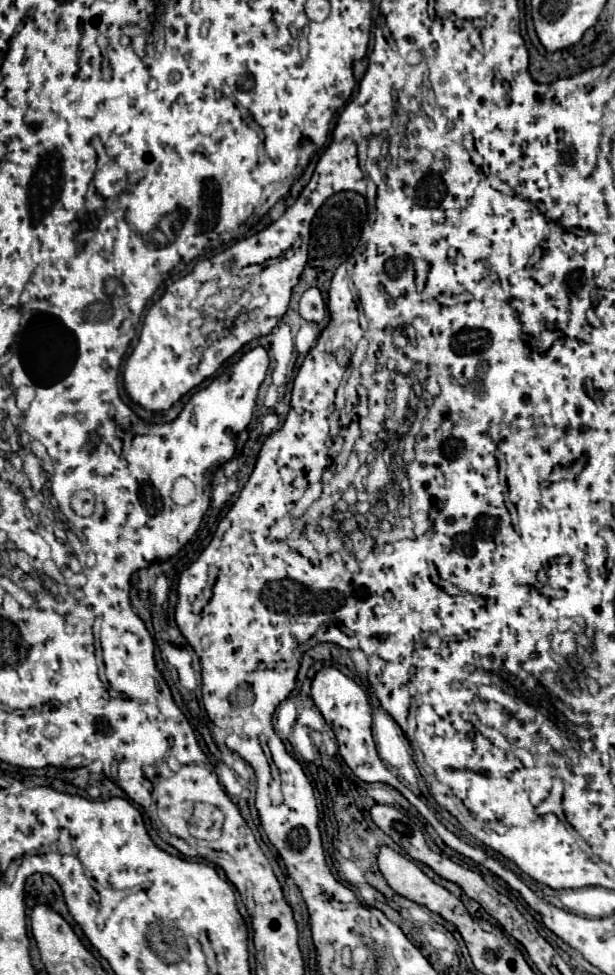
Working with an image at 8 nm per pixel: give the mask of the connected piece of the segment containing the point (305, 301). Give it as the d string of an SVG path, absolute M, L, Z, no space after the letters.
M312 287L308 289L302 299L300 299L300 315L306 319L306 321L316 321L320 323L324 319L324 313L326 313L326 305L324 305L324 299L322 299L322 293Z

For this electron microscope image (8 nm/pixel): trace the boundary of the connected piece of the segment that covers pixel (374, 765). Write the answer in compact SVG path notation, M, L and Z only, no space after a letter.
M324 667L324 669L320 669L320 671L316 673L316 677L314 677L314 681L312 681L311 697L314 699L316 707L320 709L320 713L324 715L326 723L332 727L332 731L334 731L334 735L336 735L336 739L338 739L338 745L340 745L340 755L342 755L342 759L346 761L346 765L352 769L352 773L354 773L356 777L360 777L360 779L366 781L366 783L376 783L376 781L380 781L380 783L388 783L388 785L396 787L396 789L422 813L422 817L436 829L436 833L440 835L440 839L442 839L448 847L452 847L454 851L462 853L464 857L470 857L470 859L476 861L476 847L470 847L468 843L460 841L456 835L450 833L450 831L430 813L430 809L428 809L406 785L402 785L397 777L388 771L386 765L382 763L382 759L378 757L371 730L372 709L365 691L362 691L352 679L348 679L346 675L342 675L338 669L334 669L334 667Z

